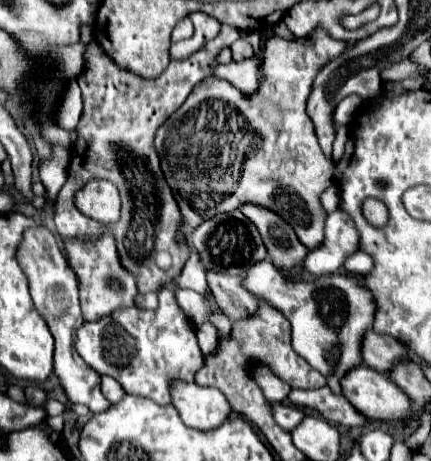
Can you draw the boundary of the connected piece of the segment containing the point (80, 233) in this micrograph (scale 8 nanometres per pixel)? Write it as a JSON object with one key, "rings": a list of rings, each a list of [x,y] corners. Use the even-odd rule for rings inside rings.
{"rings":[[[222,26],[222,32],[218,38],[206,42],[198,52],[194,52],[192,56],[188,56],[184,60],[176,60],[176,62],[172,60],[168,64],[168,68],[162,74],[158,74],[158,78],[138,78],[138,74],[130,74],[128,70],[118,70],[118,66],[114,66],[114,62],[106,56],[102,46],[96,42],[92,42],[84,54],[86,70],[78,78],[78,86],[82,90],[82,100],[84,100],[84,110],[82,110],[82,118],[76,126],[78,140],[76,140],[74,150],[72,150],[68,180],[66,180],[64,188],[60,190],[56,206],[54,206],[56,208],[56,214],[54,214],[56,230],[62,238],[62,242],[68,242],[68,240],[90,240],[90,242],[94,242],[102,236],[100,232],[110,230],[110,234],[116,240],[120,262],[130,274],[134,274],[140,294],[158,292],[162,286],[168,286],[170,282],[174,282],[174,278],[180,276],[184,262],[188,260],[188,254],[190,254],[188,244],[176,242],[176,232],[180,230],[182,216],[180,216],[178,204],[174,202],[174,196],[172,196],[172,192],[164,180],[164,174],[160,170],[160,160],[158,160],[158,154],[154,150],[154,134],[156,134],[158,126],[162,126],[170,118],[170,114],[182,106],[182,102],[188,98],[192,88],[202,78],[210,76],[210,70],[214,70],[214,66],[218,66],[220,50],[224,46],[230,46],[238,38],[240,38],[240,32],[236,28]],[[92,178],[110,180],[120,190],[122,216],[114,226],[102,226],[100,228],[98,222],[92,222],[74,206],[74,194]]]}

